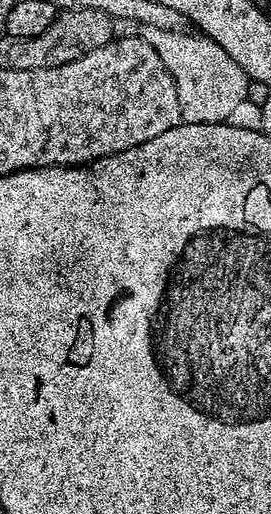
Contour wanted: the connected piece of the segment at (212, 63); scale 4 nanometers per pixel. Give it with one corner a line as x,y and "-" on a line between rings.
148,26
145,27
144,37
148,44
152,44
152,48
156,48
160,60
164,60
164,66
168,68
176,84
183,122
226,122
226,117
240,105
240,100
248,97
251,81
240,64
236,64
236,60
232,60
232,56
228,56
228,52
220,48
220,44
216,44
205,34
191,32
186,28

